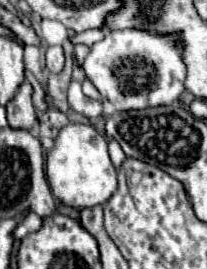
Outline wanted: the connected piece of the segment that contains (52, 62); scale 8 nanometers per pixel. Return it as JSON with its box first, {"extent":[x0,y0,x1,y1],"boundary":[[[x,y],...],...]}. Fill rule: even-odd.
{"extent":[46,45,64,73],"boundary":[[[60,45],[48,47],[48,51],[46,51],[46,67],[52,73],[60,73],[64,69],[64,51],[62,51]]]}

